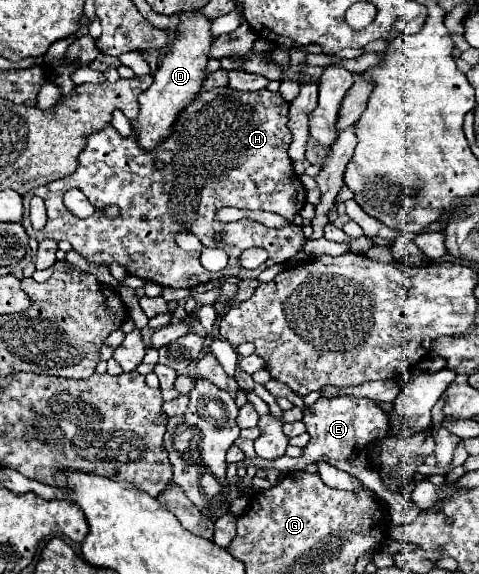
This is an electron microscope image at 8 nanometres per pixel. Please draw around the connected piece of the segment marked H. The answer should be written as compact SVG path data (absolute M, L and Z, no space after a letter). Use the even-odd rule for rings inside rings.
M230 87L222 89L212 89L212 91L202 91L194 99L194 105L184 109L178 115L178 121L174 123L174 135L170 141L164 141L158 145L158 149L150 153L142 153L138 149L138 143L134 141L134 135L130 137L120 137L118 131L108 125L106 129L94 133L88 139L88 145L78 157L78 169L74 175L52 181L48 185L36 187L30 193L24 195L24 221L22 227L26 229L28 237L36 239L38 243L44 239L54 239L62 241L66 239L74 251L78 251L86 261L98 263L98 265L110 265L110 263L120 263L130 275L142 277L146 281L164 285L164 287L196 287L200 283L208 283L220 277L232 277L238 275L242 279L256 279L264 269L284 263L292 259L296 253L302 251L304 245L304 233L302 227L296 225L286 225L282 229L268 229L262 223L254 223L250 219L240 219L236 223L216 223L214 215L222 207L238 207L238 209L260 209L260 211L270 211L278 213L284 217L288 223L292 223L294 215L306 205L306 189L300 183L298 175L294 173L292 161L288 157L288 145L292 143L292 133L288 131L288 103L280 97L280 93L270 93L268 89L262 89L258 93L234 93ZM68 189L80 189L88 201L94 205L94 215L88 219L78 219L74 217L62 203L62 197ZM38 195L44 199L46 205L46 227L42 231L36 231L30 223L30 199ZM108 205L116 205L120 209L118 217L106 217L104 209ZM178 231L192 231L198 235L204 247L218 247L224 249L228 255L228 267L210 273L202 267L200 263L200 251L188 253L182 251L174 243L174 235ZM216 231L224 233L224 239L216 243L212 235ZM250 247L264 247L268 251L268 259L258 267L258 269L244 269L238 265L242 249Z

